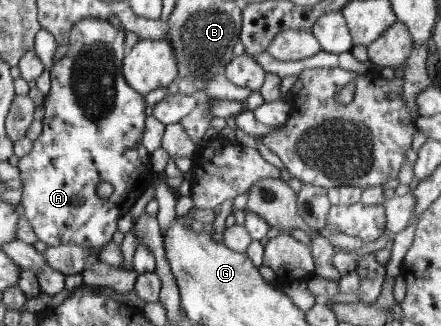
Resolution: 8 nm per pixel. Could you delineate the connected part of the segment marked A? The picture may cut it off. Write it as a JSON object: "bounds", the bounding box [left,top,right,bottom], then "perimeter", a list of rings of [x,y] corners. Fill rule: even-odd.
{"bounds":[16,17,156,254],"perimeter":[[[84,17],[78,19],[78,22],[74,23],[74,27],[70,31],[68,51],[66,55],[53,63],[52,67],[49,67],[50,75],[50,90],[45,94],[43,106],[44,106],[44,124],[43,132],[38,139],[33,141],[33,147],[31,151],[19,158],[16,167],[20,169],[20,180],[23,183],[22,197],[20,204],[24,207],[24,216],[26,220],[32,225],[36,237],[45,242],[49,246],[58,245],[80,245],[83,247],[90,247],[94,249],[96,253],[100,254],[100,251],[104,249],[106,243],[110,243],[114,236],[118,233],[117,222],[120,216],[125,212],[128,212],[133,202],[142,196],[142,193],[148,186],[154,182],[156,173],[152,170],[150,163],[150,156],[146,148],[144,148],[142,142],[142,134],[145,130],[145,121],[147,120],[146,113],[144,112],[145,97],[139,92],[136,92],[124,78],[122,74],[122,64],[124,60],[124,38],[126,38],[127,30],[123,27],[115,28],[108,19],[98,19],[98,17]],[[102,182],[109,182],[114,190],[108,198],[103,198],[98,193],[98,185]]]}

